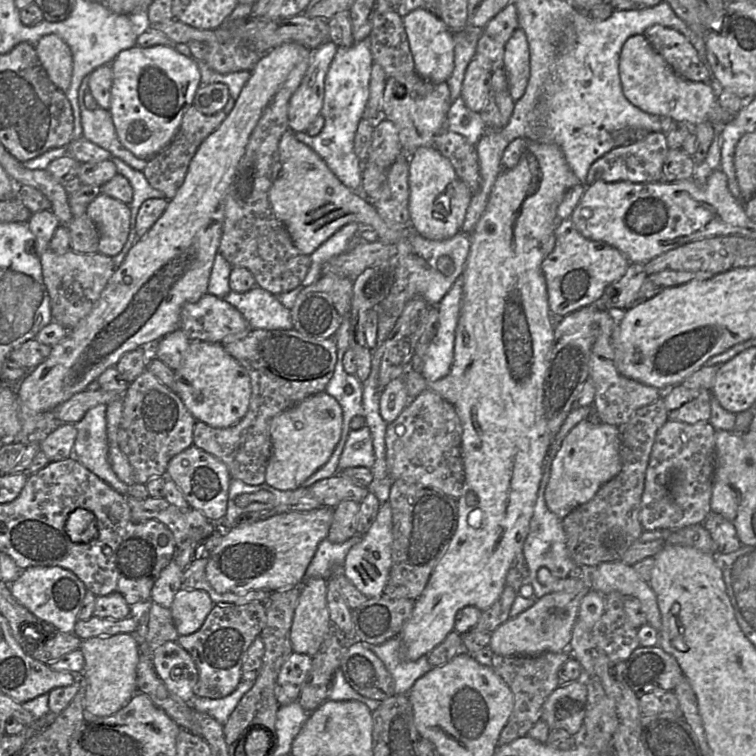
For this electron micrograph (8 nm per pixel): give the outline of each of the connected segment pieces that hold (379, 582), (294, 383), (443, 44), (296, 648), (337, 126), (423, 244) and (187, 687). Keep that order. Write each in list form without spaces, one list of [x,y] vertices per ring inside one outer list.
[[[389,501],[380,505],[377,517],[344,561],[344,575],[367,598],[383,595],[392,566],[392,510]]]
[[[250,329],[239,340],[221,342],[224,349],[248,372],[251,381],[250,405],[246,415],[236,424],[227,428],[214,428],[197,421],[193,430],[193,444],[221,459],[228,467],[232,478],[249,485],[263,484],[267,464],[271,455],[272,419],[305,398],[325,391],[337,362],[337,344],[334,336],[312,338],[295,329]]]
[[[415,9],[403,17],[403,24],[413,56],[415,71],[433,82],[447,82],[454,68],[454,33],[436,15]]]
[[[320,577],[304,581],[290,629],[292,651],[313,656],[328,632],[330,617],[326,580]]]
[[[369,36],[350,47],[338,47],[325,78],[324,100],[321,109],[325,123],[321,132],[315,136],[309,135],[307,131],[295,132],[296,139],[312,148],[325,161],[337,178],[353,191],[361,190],[362,162],[354,151],[354,137],[358,124],[361,118],[364,117],[364,111],[368,103],[373,63]]]
[[[411,224],[410,230],[411,232],[408,233],[408,235],[404,237],[404,239],[400,239],[396,244],[397,254],[393,258],[394,281],[387,296],[376,307],[378,314],[378,333],[376,346],[371,351],[375,351],[377,348],[381,347],[384,344],[390,332],[393,330],[405,305],[412,298],[420,296],[427,302],[429,306],[438,305],[441,299],[454,284],[457,277],[463,273],[468,258],[470,249],[470,235],[468,234],[459,231],[454,236],[447,239],[430,240],[417,233],[412,228]]]
[[[177,641],[157,647],[152,652],[152,665],[172,694],[185,702],[193,700],[198,670],[191,655]]]

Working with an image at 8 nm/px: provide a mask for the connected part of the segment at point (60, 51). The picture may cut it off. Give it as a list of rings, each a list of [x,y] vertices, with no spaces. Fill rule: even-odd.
[[[48,34],[34,48],[49,79],[59,90],[65,92],[72,75],[72,54],[69,46],[57,35]]]

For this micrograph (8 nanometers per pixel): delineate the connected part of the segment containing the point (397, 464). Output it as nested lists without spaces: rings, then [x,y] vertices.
[[[426,390],[410,399],[386,431],[386,463],[391,480],[403,479],[438,489],[457,500],[464,484],[461,452],[462,425],[454,406],[438,393]]]

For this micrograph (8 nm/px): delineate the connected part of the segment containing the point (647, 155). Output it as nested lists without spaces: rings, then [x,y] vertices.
[[[662,131],[649,132],[642,139],[628,145],[613,148],[597,159],[587,174],[587,184],[596,181],[608,183],[628,181],[632,183],[651,183],[662,179],[662,166],[668,153],[667,137]]]

